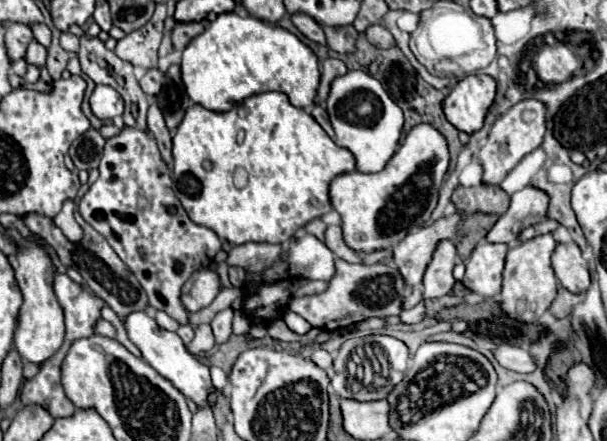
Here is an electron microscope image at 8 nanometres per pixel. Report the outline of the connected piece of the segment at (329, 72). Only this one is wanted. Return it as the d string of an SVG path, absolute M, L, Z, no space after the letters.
M327 58L323 60L323 74L321 74L321 86L317 90L317 98L315 98L315 104L321 104L325 102L325 98L329 96L329 88L331 88L331 82L337 78L337 76L343 76L347 72L347 66L339 60L339 58Z

